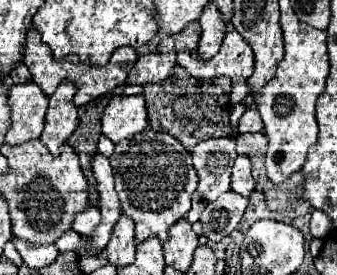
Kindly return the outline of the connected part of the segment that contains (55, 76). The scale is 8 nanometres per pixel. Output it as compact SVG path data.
M30 27L30 35L26 35L26 57L24 57L22 63L30 69L34 83L40 85L46 95L52 95L62 81L72 81L76 85L76 89L78 89L78 93L74 95L74 105L80 107L80 105L84 105L84 103L88 103L88 101L112 91L114 87L122 85L126 75L134 67L134 61L136 61L136 51L132 47L120 47L118 51L114 51L112 59L104 67L86 67L84 63L80 63L78 57L54 59L52 51L42 43L40 35L36 33L36 29Z

